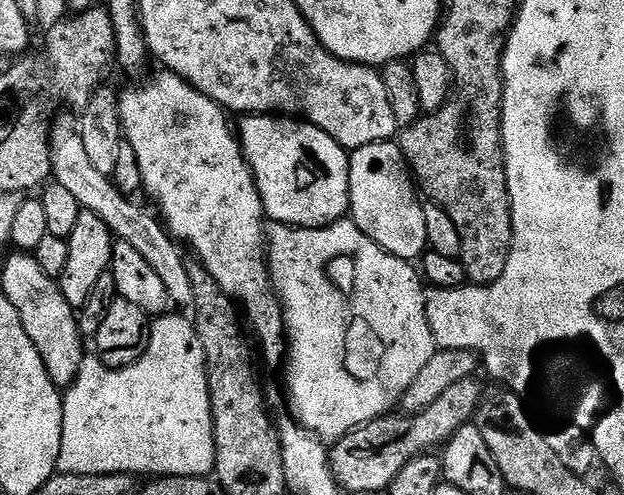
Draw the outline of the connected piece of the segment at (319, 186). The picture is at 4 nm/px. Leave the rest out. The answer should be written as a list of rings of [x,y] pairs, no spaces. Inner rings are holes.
[[[248,114],[237,125],[241,151],[257,182],[261,207],[274,223],[330,227],[349,215],[350,152],[323,129],[301,119]]]

